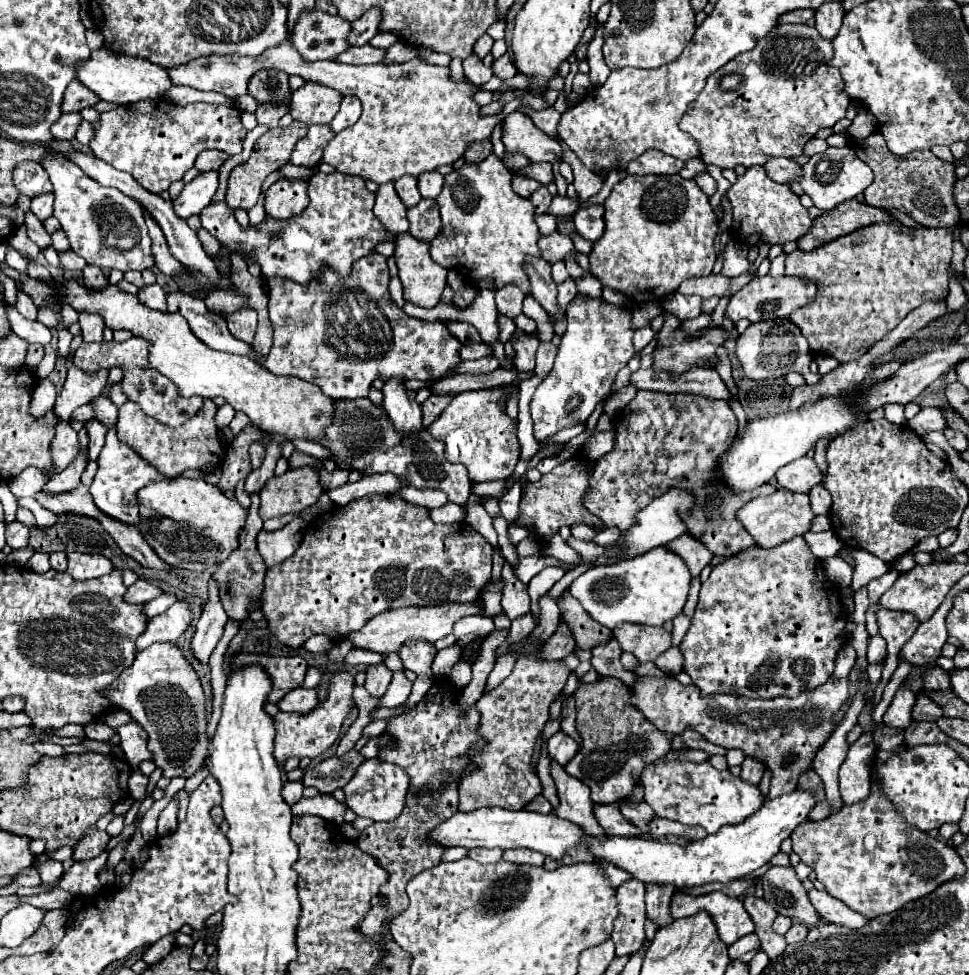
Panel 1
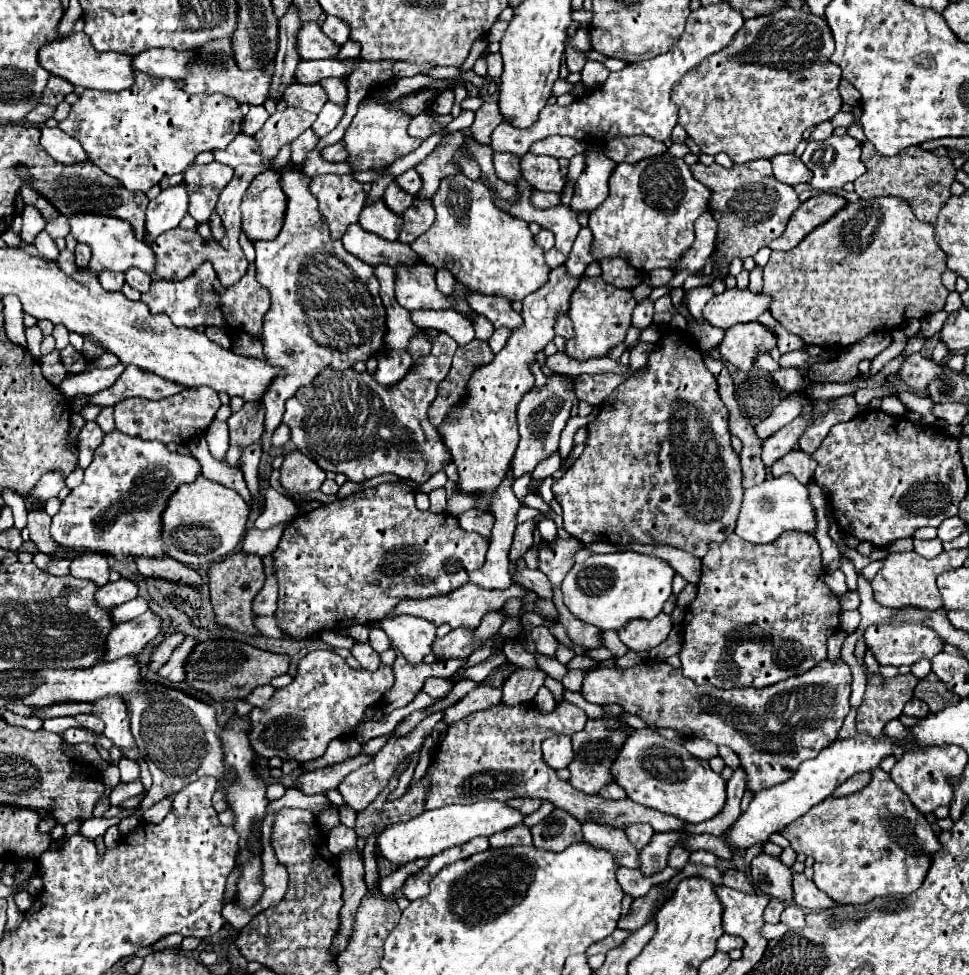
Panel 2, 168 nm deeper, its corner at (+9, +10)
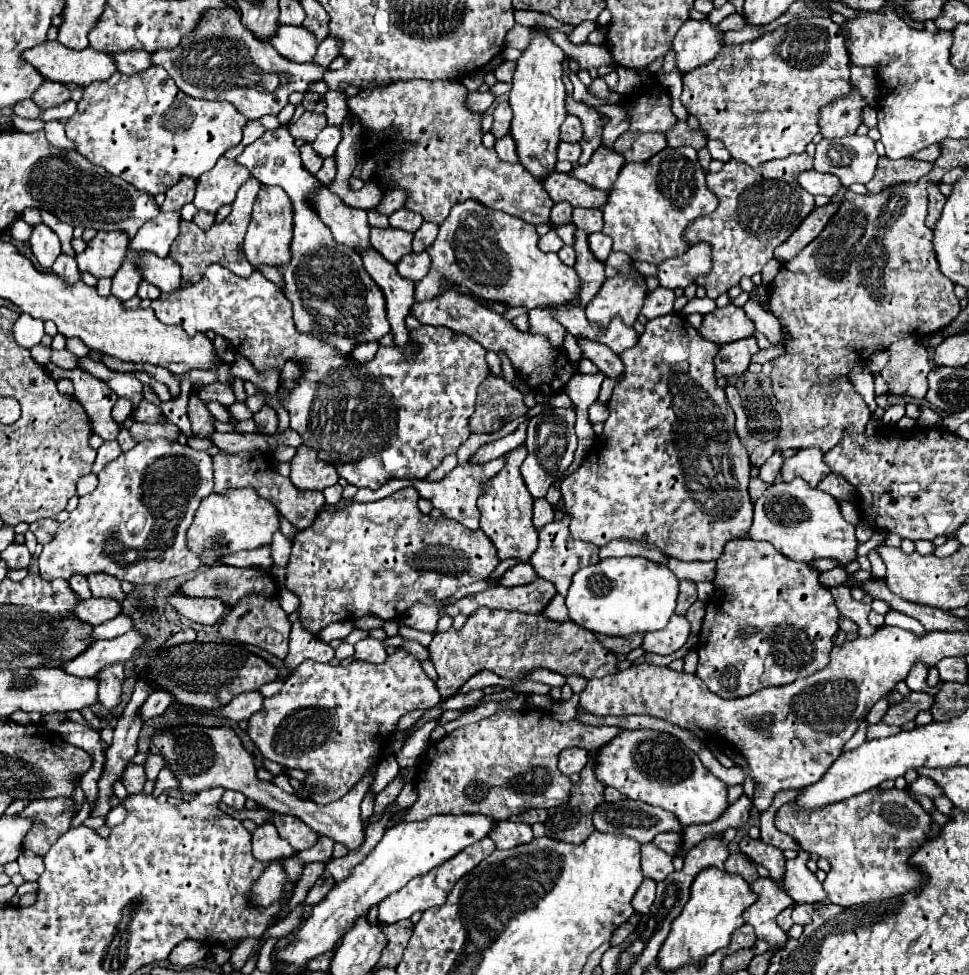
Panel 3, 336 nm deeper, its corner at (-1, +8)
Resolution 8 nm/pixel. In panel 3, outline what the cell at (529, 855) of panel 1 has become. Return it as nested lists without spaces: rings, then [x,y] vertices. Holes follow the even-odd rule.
[[[500,821],[492,831],[490,839],[494,839],[498,849],[512,849],[522,843],[530,843],[534,839],[532,827],[526,823],[516,823],[516,821]]]

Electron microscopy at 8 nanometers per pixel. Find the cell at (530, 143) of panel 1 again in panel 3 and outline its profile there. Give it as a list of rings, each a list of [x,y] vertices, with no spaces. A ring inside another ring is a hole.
[[[560,141],[560,143],[558,143],[558,149],[556,149],[556,157],[558,157],[558,161],[578,163],[580,153],[582,153],[582,149],[580,149],[578,143],[564,143],[564,141]]]

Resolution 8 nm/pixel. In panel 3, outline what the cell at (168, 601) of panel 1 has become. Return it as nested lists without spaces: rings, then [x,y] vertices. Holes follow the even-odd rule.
[[[120,613],[118,617],[94,627],[94,641],[98,641],[98,639],[114,639],[114,637],[130,631],[132,627],[134,627],[134,619],[130,615]]]

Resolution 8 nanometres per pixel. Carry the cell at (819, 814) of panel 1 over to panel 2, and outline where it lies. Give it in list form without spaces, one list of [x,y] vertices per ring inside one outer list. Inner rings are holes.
[[[862,772],[854,774],[847,779],[840,787],[838,787],[832,797],[841,797],[852,794],[864,788],[871,780],[870,772]]]

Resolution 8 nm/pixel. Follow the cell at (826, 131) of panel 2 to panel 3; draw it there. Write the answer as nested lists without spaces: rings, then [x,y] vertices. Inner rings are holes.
[[[852,89],[846,99],[832,101],[830,105],[822,107],[820,113],[820,133],[826,139],[854,135],[860,125],[860,111],[866,101]]]

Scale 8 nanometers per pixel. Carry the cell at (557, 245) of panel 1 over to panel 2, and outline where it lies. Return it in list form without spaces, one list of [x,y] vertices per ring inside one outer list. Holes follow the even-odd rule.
[[[542,229],[542,231],[534,237],[534,241],[536,241],[536,245],[540,245],[544,251],[548,251],[548,249],[554,247],[554,235],[552,235],[552,231],[548,231],[548,229]]]

